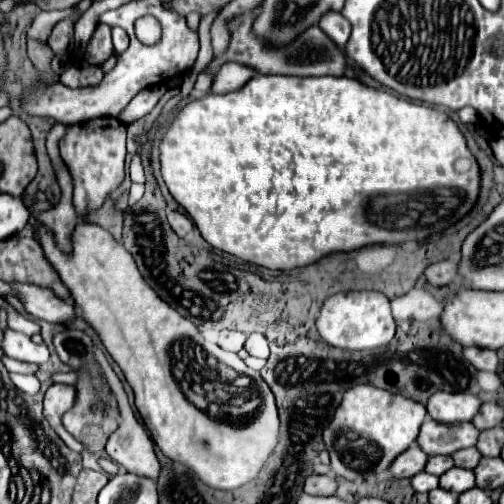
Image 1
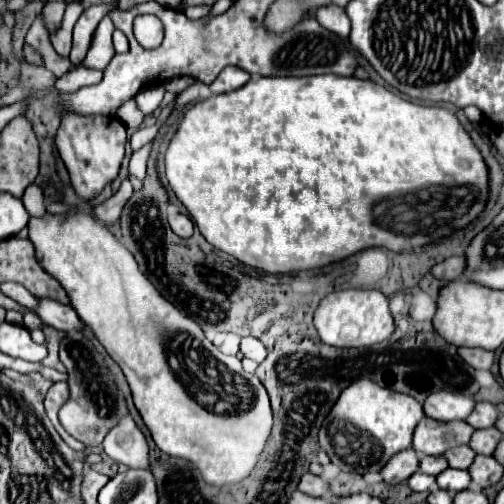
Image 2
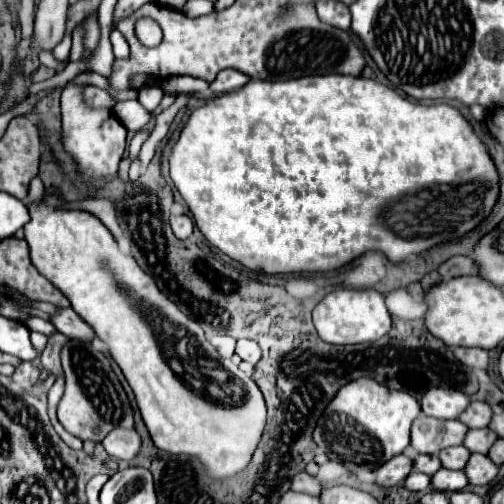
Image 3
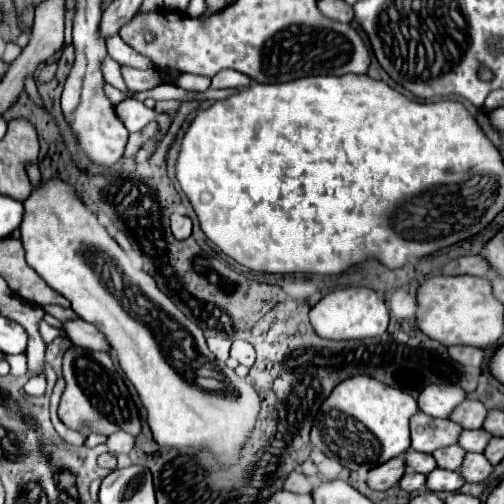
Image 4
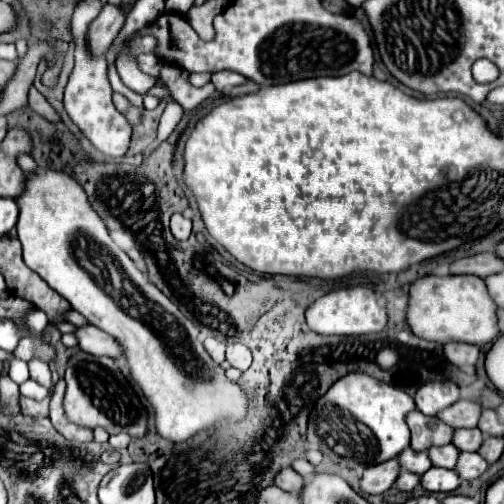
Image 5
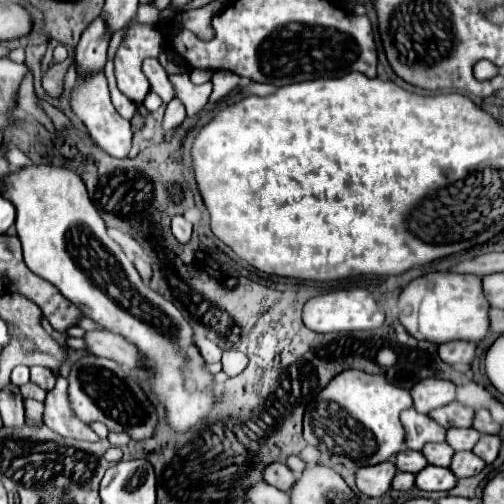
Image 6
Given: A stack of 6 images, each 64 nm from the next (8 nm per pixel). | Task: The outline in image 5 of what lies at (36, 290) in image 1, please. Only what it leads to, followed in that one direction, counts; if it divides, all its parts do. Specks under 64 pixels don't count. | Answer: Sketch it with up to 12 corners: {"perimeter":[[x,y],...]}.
{"perimeter":[[80,326],[78,346],[96,356],[122,358],[120,346],[96,326]]}

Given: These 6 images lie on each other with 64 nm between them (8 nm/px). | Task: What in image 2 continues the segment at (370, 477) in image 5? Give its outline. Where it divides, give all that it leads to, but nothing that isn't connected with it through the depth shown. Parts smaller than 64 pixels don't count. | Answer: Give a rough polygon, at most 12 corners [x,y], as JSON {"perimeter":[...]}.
{"perimeter":[[414,448],[398,452],[382,468],[384,482],[400,484],[420,466]]}

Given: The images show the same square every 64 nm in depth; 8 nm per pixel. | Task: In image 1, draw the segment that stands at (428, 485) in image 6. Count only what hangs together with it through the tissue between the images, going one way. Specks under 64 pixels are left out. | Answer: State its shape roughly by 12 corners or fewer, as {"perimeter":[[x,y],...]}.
{"perimeter":[[450,468],[440,476],[444,490],[462,494],[476,486],[466,468]]}

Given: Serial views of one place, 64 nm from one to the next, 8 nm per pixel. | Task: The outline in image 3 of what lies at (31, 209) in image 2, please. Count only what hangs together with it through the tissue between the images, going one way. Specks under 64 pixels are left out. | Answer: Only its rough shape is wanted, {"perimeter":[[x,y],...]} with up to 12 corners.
{"perimeter":[[37,175],[29,185],[29,204],[44,198],[44,185]]}

